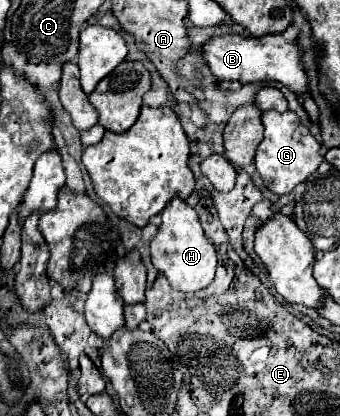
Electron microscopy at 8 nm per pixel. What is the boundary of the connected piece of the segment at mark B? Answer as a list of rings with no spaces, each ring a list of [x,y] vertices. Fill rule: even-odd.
[[[226,34],[214,36],[202,44],[202,58],[218,80],[228,82],[282,82],[292,92],[306,92],[306,72],[300,62],[300,48],[296,44],[288,44],[282,34],[266,34],[260,38]]]

